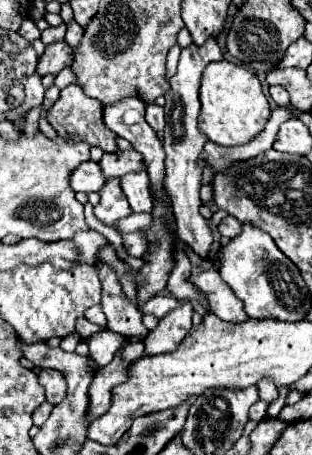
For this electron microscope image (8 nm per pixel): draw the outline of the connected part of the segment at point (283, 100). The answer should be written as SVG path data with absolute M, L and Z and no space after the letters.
M272 85L270 87L270 95L272 95L272 99L278 103L278 105L290 105L290 95L288 95L288 91L284 89L284 87L280 87L280 85Z

